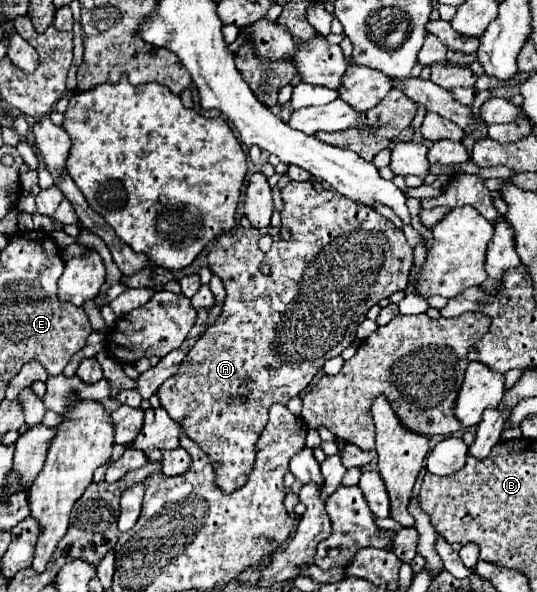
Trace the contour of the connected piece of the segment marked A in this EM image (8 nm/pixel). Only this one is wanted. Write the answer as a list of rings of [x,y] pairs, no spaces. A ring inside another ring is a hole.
[[[289,182],[283,190],[281,190],[281,196],[283,196],[283,210],[281,210],[281,222],[283,226],[287,226],[291,230],[291,238],[289,240],[281,240],[279,238],[279,228],[265,228],[263,232],[257,230],[257,228],[235,228],[233,232],[227,232],[223,236],[219,236],[213,244],[213,248],[209,250],[207,254],[207,264],[209,264],[209,270],[221,278],[223,286],[225,286],[225,292],[227,292],[227,298],[225,298],[225,304],[223,304],[223,314],[219,316],[219,320],[207,328],[207,332],[195,342],[195,346],[189,350],[189,354],[185,356],[183,364],[179,366],[177,374],[171,376],[169,380],[165,380],[157,392],[159,400],[161,400],[161,406],[175,414],[173,418],[179,420],[183,432],[199,444],[199,448],[211,458],[216,471],[215,484],[219,484],[225,492],[235,492],[239,486],[243,486],[247,482],[247,472],[251,472],[253,464],[255,464],[255,444],[259,440],[259,434],[263,432],[265,424],[267,424],[267,410],[271,404],[279,402],[279,404],[287,404],[293,396],[299,396],[313,380],[313,376],[323,368],[325,360],[329,358],[335,358],[339,356],[353,340],[355,340],[355,330],[357,326],[365,320],[369,308],[373,308],[375,304],[379,304],[383,298],[389,298],[391,294],[403,290],[407,286],[407,270],[411,268],[413,264],[413,248],[409,246],[409,242],[405,240],[403,236],[403,230],[397,228],[393,222],[389,222],[387,218],[383,218],[381,214],[377,214],[375,210],[371,210],[369,206],[363,206],[363,204],[355,204],[353,200],[347,200],[345,196],[339,196],[339,192],[329,192],[329,190],[323,190],[323,192],[315,192],[313,184],[311,182]],[[263,234],[269,234],[273,238],[273,246],[271,250],[265,254],[259,250],[259,244],[257,240],[263,236]],[[267,262],[271,266],[271,272],[265,276],[259,266]]]

